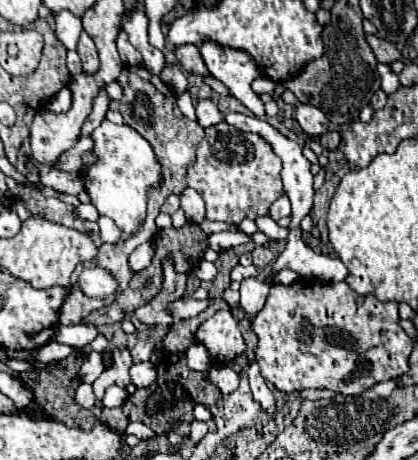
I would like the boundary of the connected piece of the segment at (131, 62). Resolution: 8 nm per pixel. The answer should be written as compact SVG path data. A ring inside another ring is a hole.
M119 34L119 38L117 38L117 50L119 50L119 56L121 56L121 60L127 64L127 66L141 66L143 64L143 58L141 58L141 54L129 44L129 40L127 40L127 34Z

